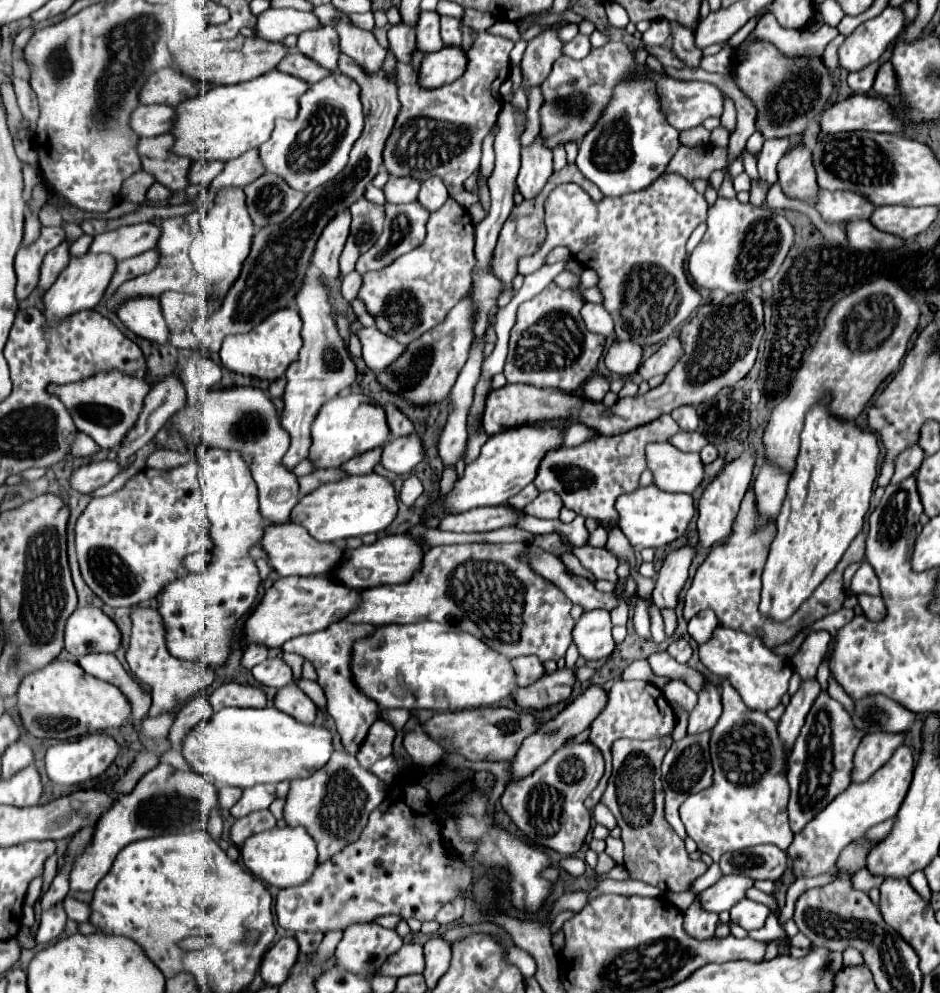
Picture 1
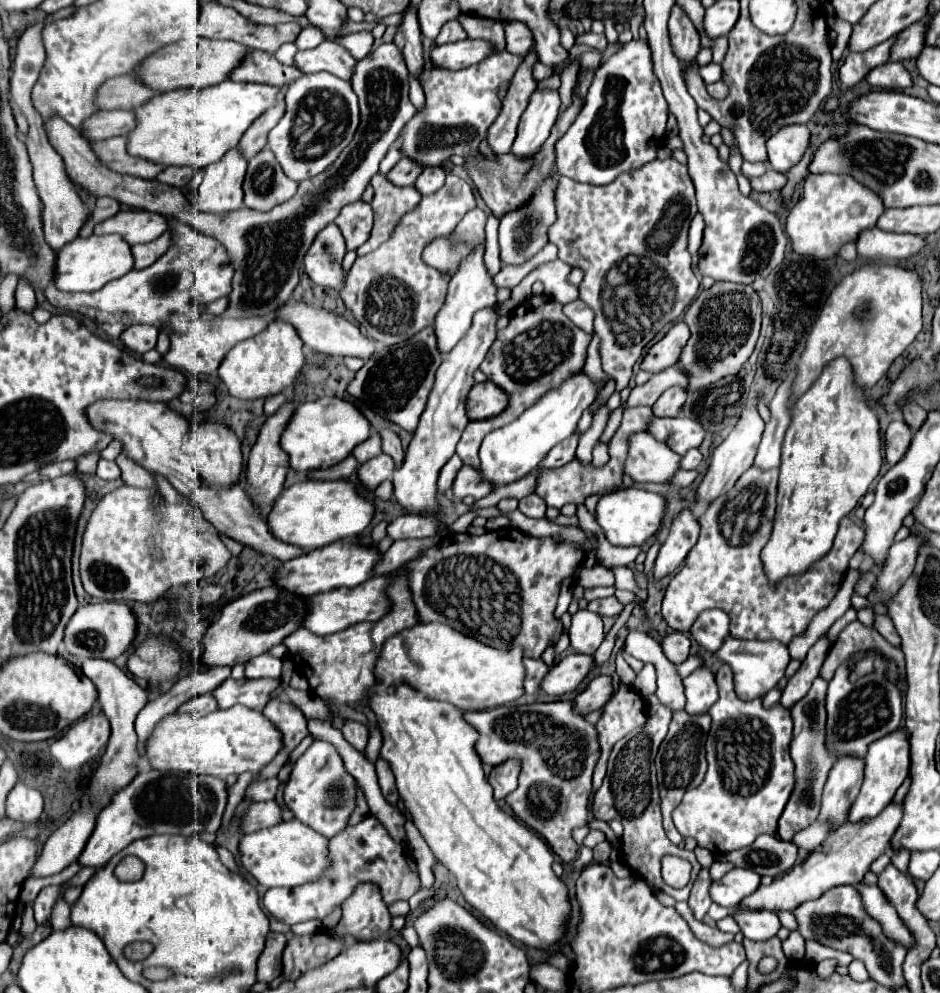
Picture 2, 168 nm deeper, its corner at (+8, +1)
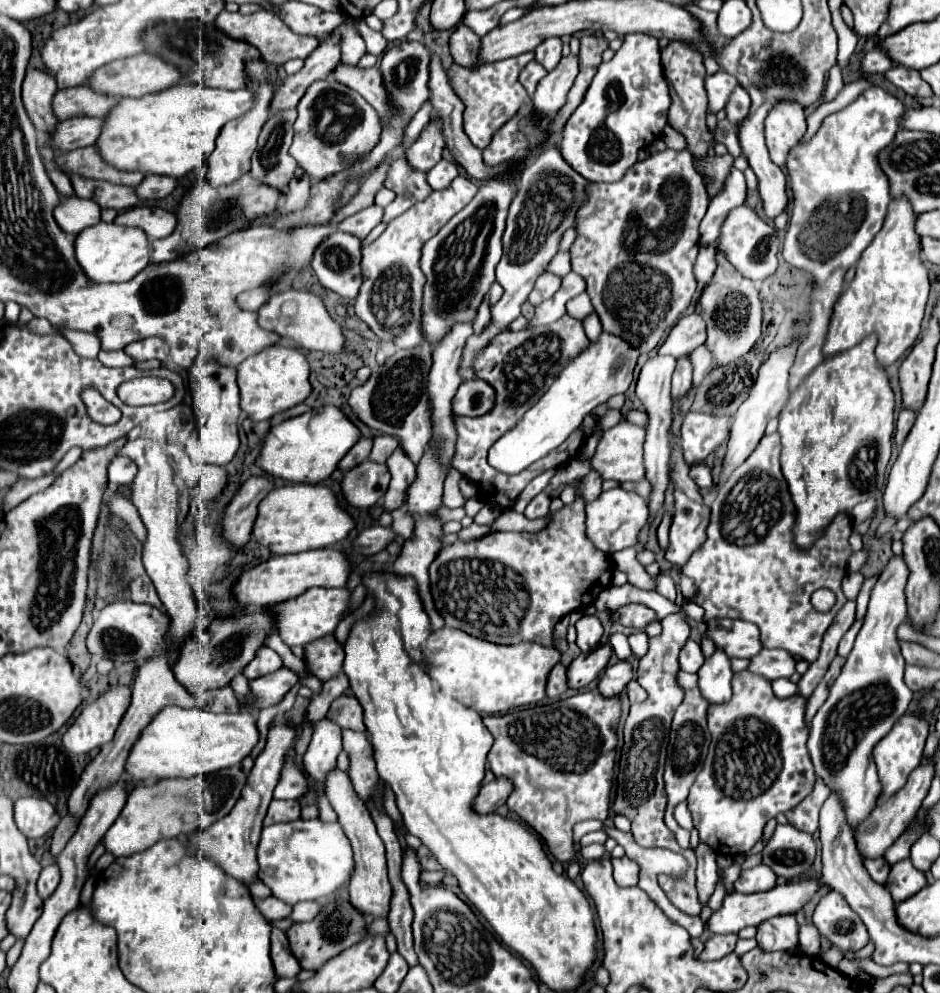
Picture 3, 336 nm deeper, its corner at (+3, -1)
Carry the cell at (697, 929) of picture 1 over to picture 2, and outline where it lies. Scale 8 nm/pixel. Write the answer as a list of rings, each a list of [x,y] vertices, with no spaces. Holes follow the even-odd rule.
[[[702,868],[692,890],[690,890],[690,898],[688,898],[688,906],[692,908],[696,920],[702,920],[706,916],[710,904],[712,904],[712,900],[708,896],[710,884],[712,884],[712,880],[710,880],[710,874],[708,874],[708,868]]]

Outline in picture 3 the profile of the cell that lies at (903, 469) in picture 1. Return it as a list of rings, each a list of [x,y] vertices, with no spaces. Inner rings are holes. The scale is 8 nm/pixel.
[[[903,408],[903,410],[899,412],[897,426],[895,426],[895,442],[897,442],[897,446],[901,446],[901,444],[903,444],[903,440],[907,438],[907,434],[909,434],[909,430],[911,430],[913,422],[915,422],[915,412],[913,412],[913,410],[905,410],[905,408]]]

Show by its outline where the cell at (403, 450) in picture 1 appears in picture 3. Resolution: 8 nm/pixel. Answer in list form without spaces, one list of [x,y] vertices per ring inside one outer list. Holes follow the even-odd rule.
[[[365,460],[353,470],[343,472],[341,492],[349,506],[371,508],[379,498],[383,498],[389,480],[391,478],[385,464],[375,464],[371,460]]]

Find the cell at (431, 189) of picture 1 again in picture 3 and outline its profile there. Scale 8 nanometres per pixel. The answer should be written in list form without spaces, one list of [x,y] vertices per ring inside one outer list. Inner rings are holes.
[[[441,160],[439,164],[435,164],[429,174],[427,174],[427,182],[433,190],[445,190],[449,188],[449,184],[453,182],[453,178],[457,178],[457,164],[455,162],[447,162]]]

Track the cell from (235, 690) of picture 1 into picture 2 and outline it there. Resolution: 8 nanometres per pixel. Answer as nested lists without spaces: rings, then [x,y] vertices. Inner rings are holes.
[[[226,678],[224,684],[220,684],[212,692],[212,696],[216,698],[218,708],[230,708],[234,704],[242,704],[252,710],[262,710],[278,686],[280,680],[270,678],[258,678],[258,680]]]

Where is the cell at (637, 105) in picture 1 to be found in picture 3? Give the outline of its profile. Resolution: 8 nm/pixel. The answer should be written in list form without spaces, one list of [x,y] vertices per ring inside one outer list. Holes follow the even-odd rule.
[[[627,34],[623,38],[623,46],[615,52],[609,62],[601,62],[589,90],[585,92],[583,102],[569,116],[563,138],[561,138],[561,154],[563,158],[587,180],[591,182],[615,182],[623,178],[625,170],[637,162],[637,152],[659,136],[659,130],[667,126],[669,112],[669,86],[665,82],[659,58],[657,38],[649,38],[647,34]]]

